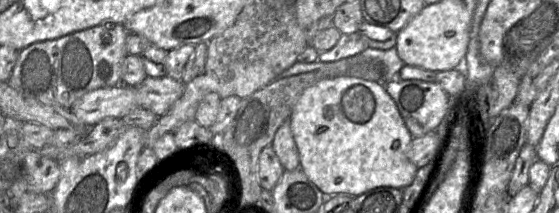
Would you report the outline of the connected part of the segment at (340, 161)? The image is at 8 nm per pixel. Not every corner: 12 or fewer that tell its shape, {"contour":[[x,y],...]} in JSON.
{"contour":[[323,78],[289,121],[325,194],[403,189],[413,136],[380,81]]}

